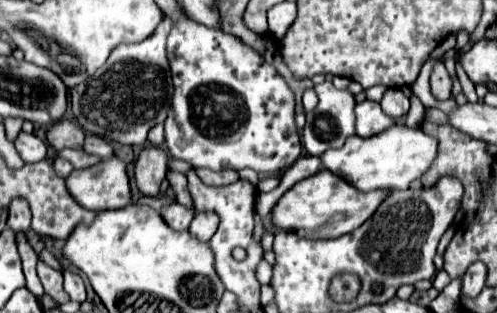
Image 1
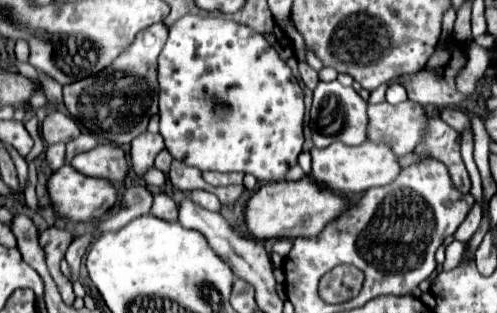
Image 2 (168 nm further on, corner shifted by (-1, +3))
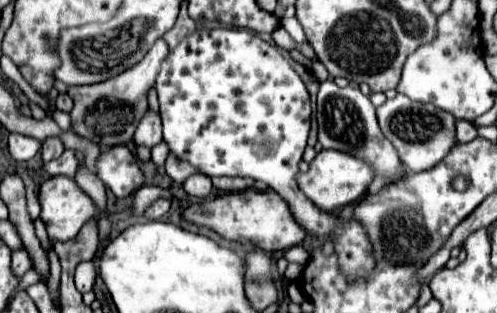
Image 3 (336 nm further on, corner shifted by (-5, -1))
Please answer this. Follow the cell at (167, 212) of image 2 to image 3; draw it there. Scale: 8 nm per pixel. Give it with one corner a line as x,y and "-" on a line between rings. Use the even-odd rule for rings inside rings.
162,198
162,200
156,200
148,210
146,210
146,218
148,220
160,220
168,214
170,210
170,200
168,198

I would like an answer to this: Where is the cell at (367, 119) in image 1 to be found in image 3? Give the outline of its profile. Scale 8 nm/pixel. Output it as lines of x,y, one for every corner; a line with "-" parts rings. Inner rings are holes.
398,94
392,100
386,100
380,108
376,108
378,124
382,134
392,142
396,148
402,164
410,172
422,172
426,168
432,168
432,164
438,164
446,150
450,150
456,142
454,138
454,116
448,112
442,112
440,108
434,108
432,104
414,102
404,94

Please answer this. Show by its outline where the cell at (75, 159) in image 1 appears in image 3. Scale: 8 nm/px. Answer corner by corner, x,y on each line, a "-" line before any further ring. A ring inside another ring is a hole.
114,146
102,152
96,160
96,176
118,198
136,192
136,188
144,184
144,174
136,164
134,154
126,146

